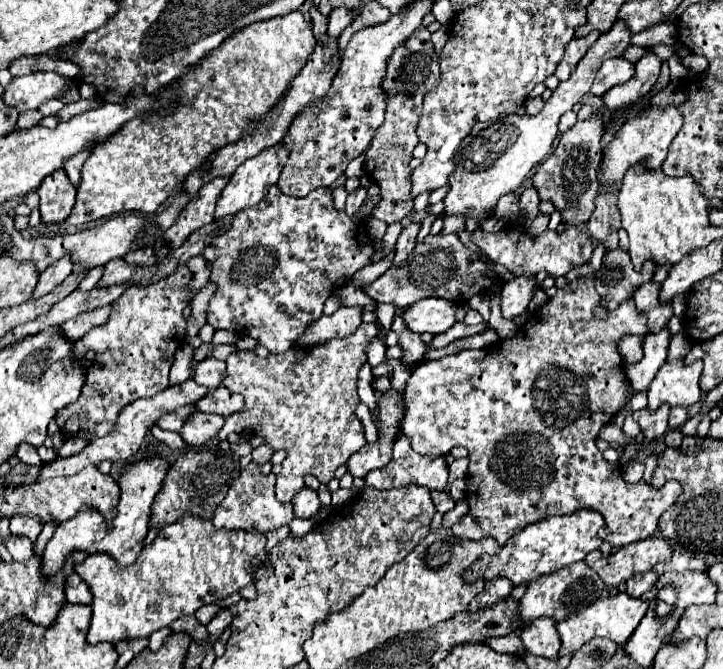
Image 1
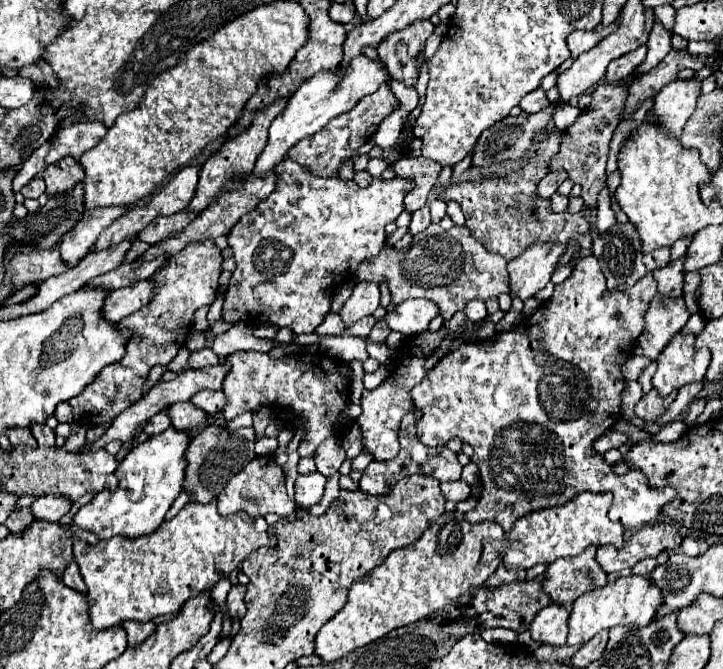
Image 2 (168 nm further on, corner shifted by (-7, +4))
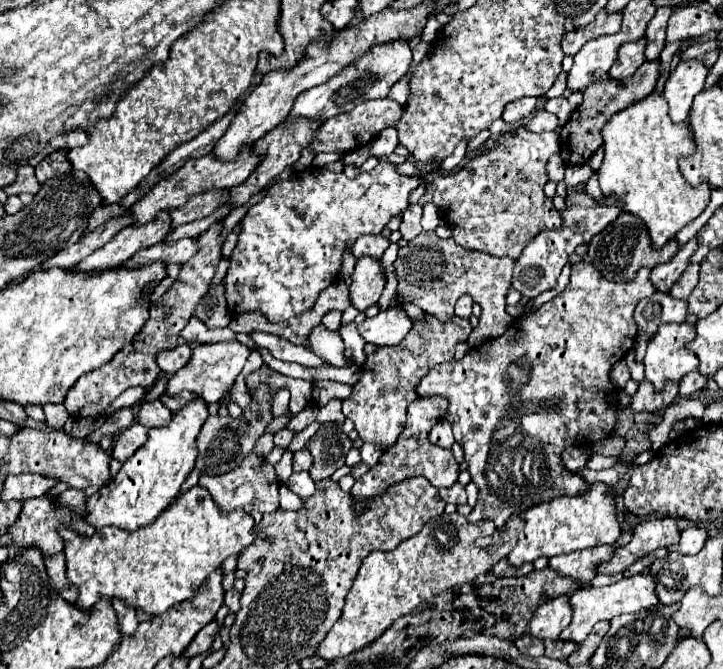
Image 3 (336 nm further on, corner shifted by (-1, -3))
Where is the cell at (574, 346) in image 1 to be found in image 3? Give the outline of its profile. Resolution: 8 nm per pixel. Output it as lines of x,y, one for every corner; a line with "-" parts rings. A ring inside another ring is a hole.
576,263
572,265
570,285
552,301
514,319
504,335
470,349
464,359
436,365
420,381
420,397
444,395
448,399
448,411
442,419
452,425
454,437
464,449
472,481
480,489
468,521
492,519
502,529
514,513
522,513
540,501
586,491
588,483
570,483
570,471
564,467
560,453
568,445
596,443
616,429
618,401
608,373
634,347
638,333
632,317
634,309
640,299
656,291
648,277
650,269
640,269
632,281
614,283
604,279
592,263

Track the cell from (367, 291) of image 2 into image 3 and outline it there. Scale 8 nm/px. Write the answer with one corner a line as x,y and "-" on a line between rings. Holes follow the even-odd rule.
374,257
358,259
352,273
352,285
350,285
352,305
358,311
366,311
370,305
374,305
380,299
384,285
386,279
384,279
384,267
380,259

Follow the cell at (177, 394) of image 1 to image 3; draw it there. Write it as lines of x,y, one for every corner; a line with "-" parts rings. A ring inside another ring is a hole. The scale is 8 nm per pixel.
222,341
222,343
204,343
198,345
188,361
188,365
184,365
184,369
180,369
178,373
174,373
168,381
168,395
178,395
180,391
192,391
196,395
200,395
206,403
214,403
220,401
224,393
228,393
238,377
238,373
242,371
246,359
250,355
250,349
238,341

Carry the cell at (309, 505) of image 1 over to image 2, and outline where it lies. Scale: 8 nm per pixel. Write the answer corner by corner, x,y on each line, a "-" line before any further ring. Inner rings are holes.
320,472
298,476
296,484
294,484
296,504
302,508
310,508
310,506
318,504
324,496
324,486
326,486
326,478

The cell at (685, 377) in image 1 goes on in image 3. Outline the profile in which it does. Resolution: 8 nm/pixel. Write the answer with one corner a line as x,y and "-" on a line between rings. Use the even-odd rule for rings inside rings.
668,323
660,325
656,335
648,341
644,355
646,379
660,391
664,381
680,381
688,371
698,367
698,357
686,349
686,343
696,337
694,325

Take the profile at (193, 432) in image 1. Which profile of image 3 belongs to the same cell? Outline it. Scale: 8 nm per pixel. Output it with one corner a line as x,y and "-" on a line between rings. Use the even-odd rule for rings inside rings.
146,401
146,403
140,403
136,417
138,417
138,423
148,429
150,427
164,427
170,423
172,411
166,409
160,401

